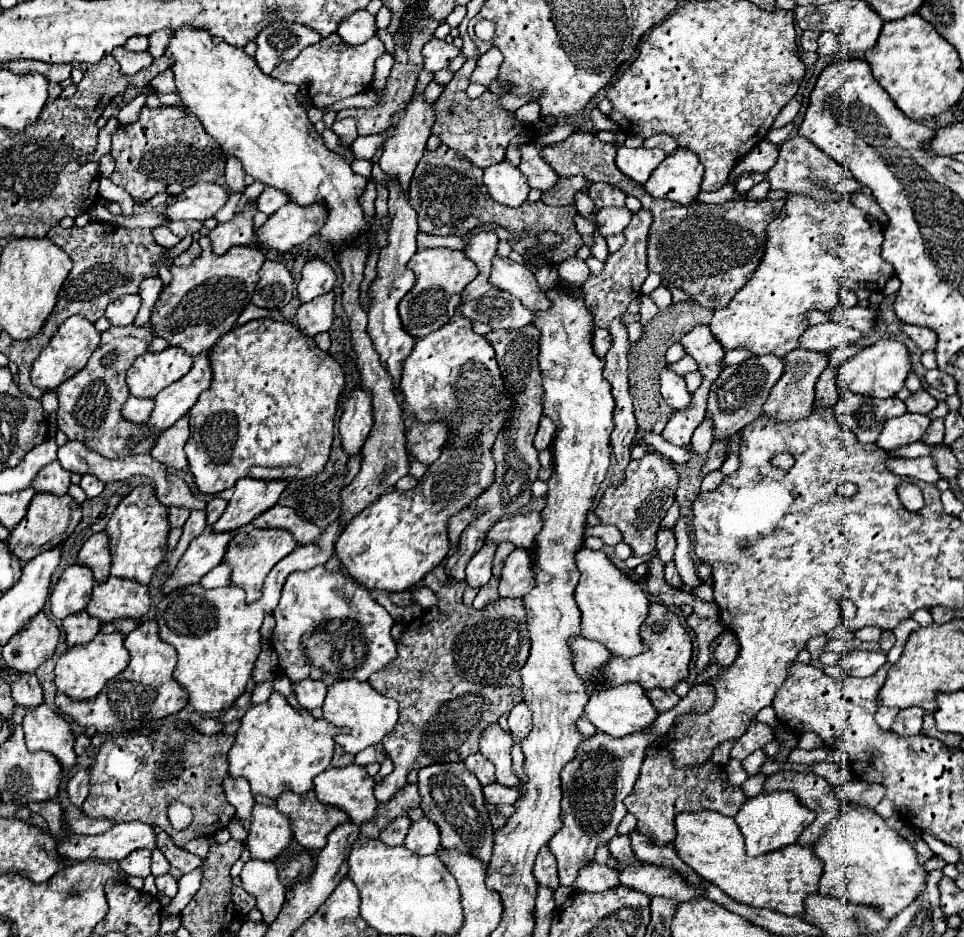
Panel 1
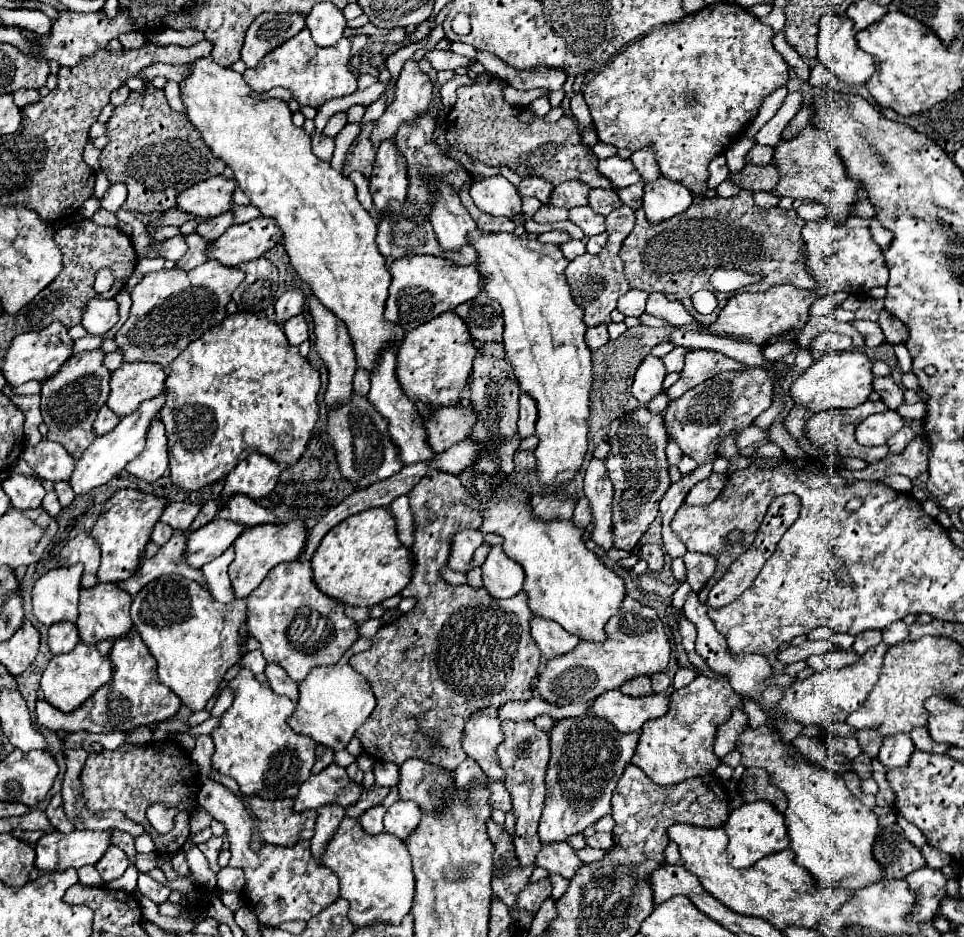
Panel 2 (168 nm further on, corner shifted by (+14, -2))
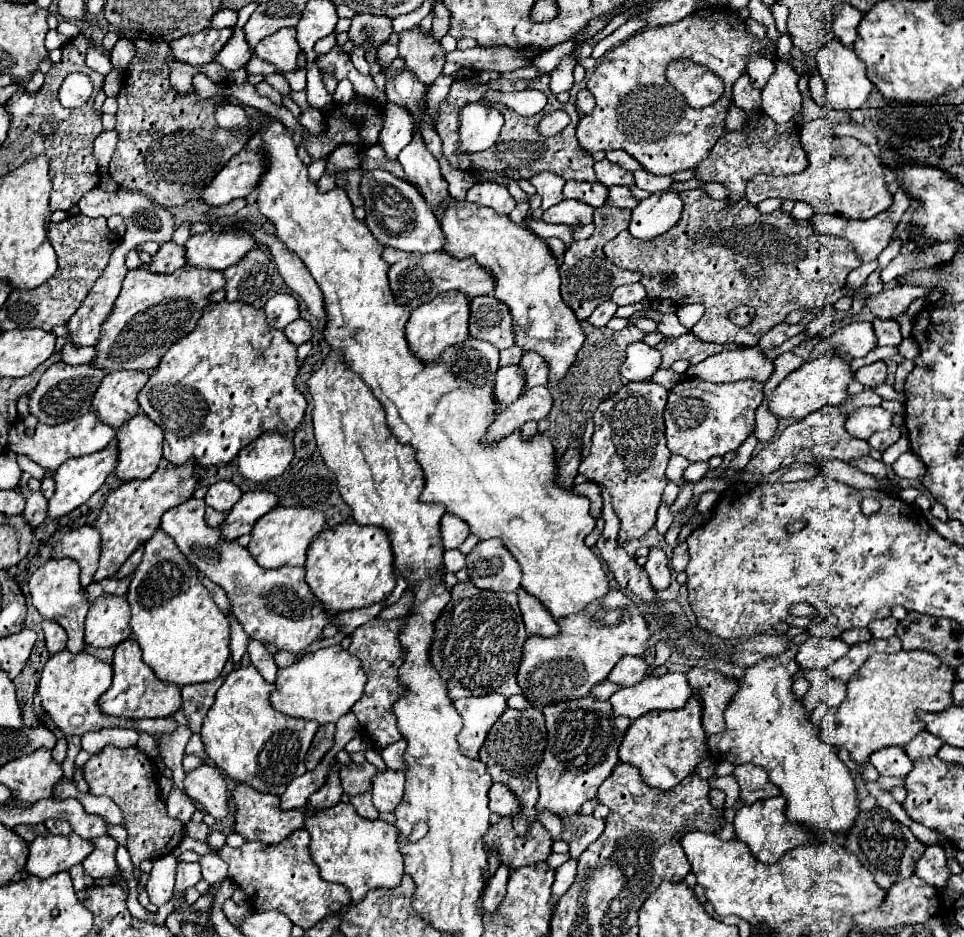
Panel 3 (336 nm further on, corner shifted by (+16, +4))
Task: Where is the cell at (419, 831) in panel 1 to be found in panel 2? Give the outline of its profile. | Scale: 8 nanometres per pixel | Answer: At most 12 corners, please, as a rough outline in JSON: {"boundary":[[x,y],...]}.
{"boundary":[[398,800],[386,810],[384,830],[406,840],[420,824],[420,808]]}

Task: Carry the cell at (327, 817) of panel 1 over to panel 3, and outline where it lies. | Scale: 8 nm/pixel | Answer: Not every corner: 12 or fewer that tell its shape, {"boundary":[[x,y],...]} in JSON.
{"boundary":[[248,784],[232,790],[234,832],[278,844],[304,828],[302,810]]}

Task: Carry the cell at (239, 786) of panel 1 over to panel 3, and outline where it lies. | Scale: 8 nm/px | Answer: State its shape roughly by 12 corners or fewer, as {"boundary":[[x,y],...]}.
{"boundary":[[222,678],[182,688],[182,710],[192,732],[216,698]]}

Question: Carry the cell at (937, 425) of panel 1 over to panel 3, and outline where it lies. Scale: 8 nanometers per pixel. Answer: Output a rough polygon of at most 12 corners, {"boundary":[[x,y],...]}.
{"boundary":[[900,426],[868,438],[870,448],[884,452],[900,438]]}

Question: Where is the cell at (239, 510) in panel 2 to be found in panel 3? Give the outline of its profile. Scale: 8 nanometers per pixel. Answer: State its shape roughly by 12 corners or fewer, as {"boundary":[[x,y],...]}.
{"boundary":[[216,482],[208,488],[206,506],[230,512],[242,496],[232,482]]}

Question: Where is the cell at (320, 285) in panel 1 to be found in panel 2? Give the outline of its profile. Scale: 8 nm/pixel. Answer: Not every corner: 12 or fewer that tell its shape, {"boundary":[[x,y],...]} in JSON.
{"boundary":[[300,288],[288,290],[276,302],[280,322],[300,314],[306,296]]}

